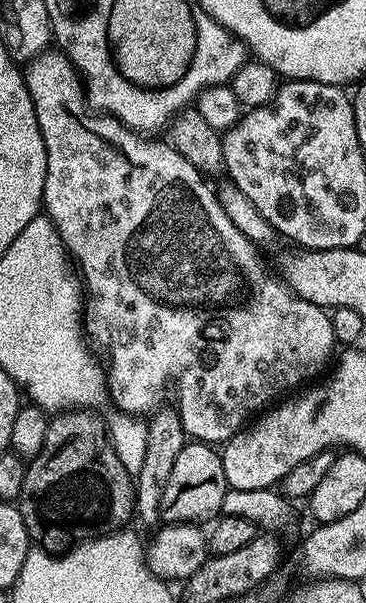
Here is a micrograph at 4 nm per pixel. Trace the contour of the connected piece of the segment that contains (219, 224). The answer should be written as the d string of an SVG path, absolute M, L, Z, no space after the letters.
M48 47L38 53L33 60L26 62L25 76L27 90L33 99L37 121L45 139L47 174L43 192L43 209L46 216L55 222L55 229L62 235L63 244L67 246L68 252L79 259L83 267L81 275L85 280L90 300L91 297L95 300L95 309L99 312L100 319L107 324L108 331L111 332L109 393L112 400L115 399L121 408L135 412L135 415L150 414L156 408L155 396L158 395L163 380L166 377L176 377L179 380L177 408L188 438L204 443L225 443L234 433L244 428L248 418L258 414L260 410L270 406L276 398L283 395L278 393L283 393L294 385L302 386L307 383L302 381L317 376L322 371L323 364L327 360L328 362L332 360L331 348L336 348L337 345L335 332L331 326L330 312L319 305L302 301L300 297L292 295L280 280L274 281L271 277L263 277L263 269L259 266L259 259L255 255L256 246L245 234L237 231L237 227L233 227L233 222L229 220L229 215L221 211L221 203L215 197L214 188L210 184L207 186L207 181L203 178L206 176L201 170L193 163L189 163L189 159L180 155L166 140L150 141L147 138L150 136L123 124L119 118L103 111L93 111L88 94L85 92L83 77L76 69L74 62L58 48Z

